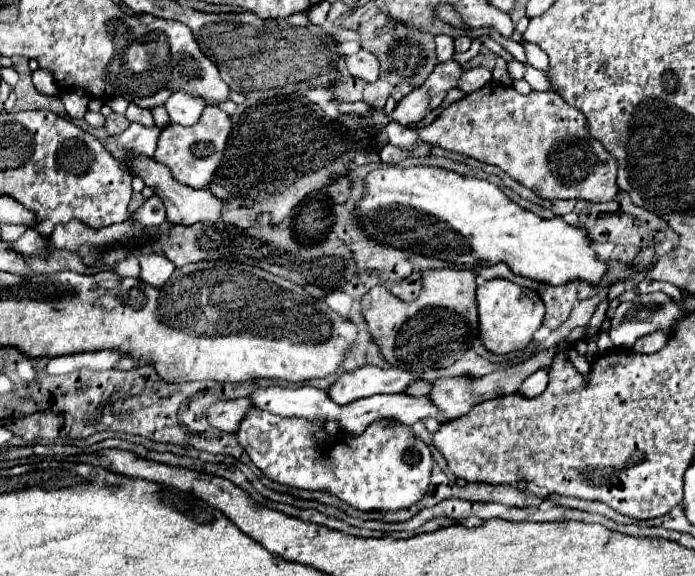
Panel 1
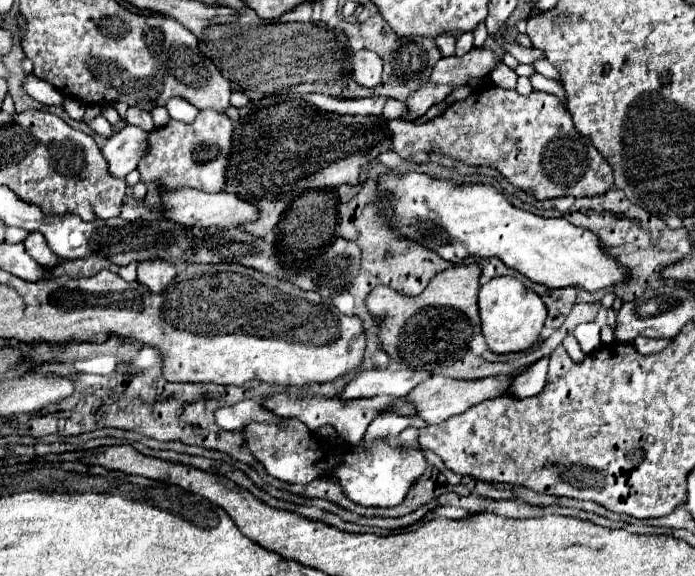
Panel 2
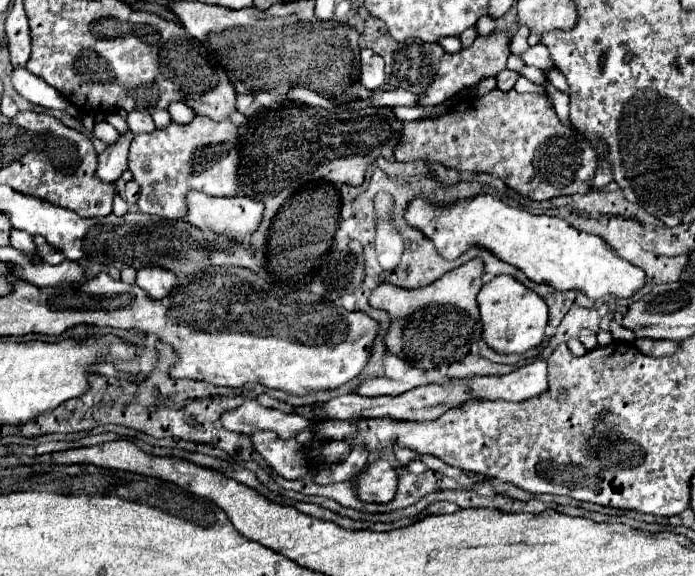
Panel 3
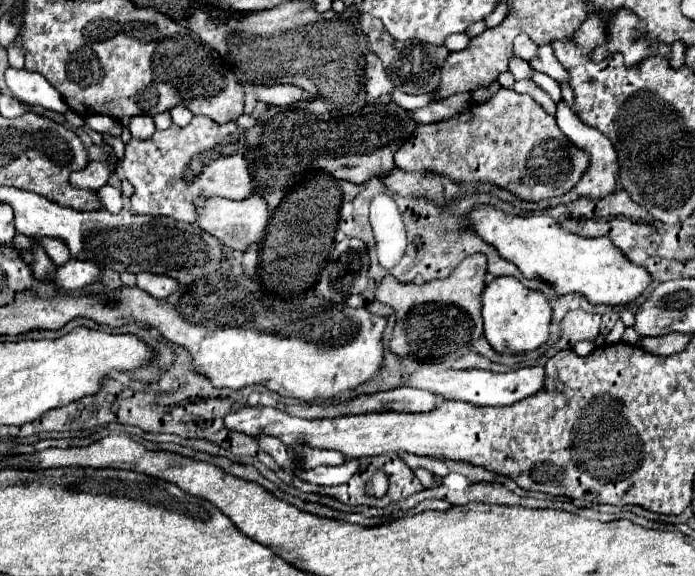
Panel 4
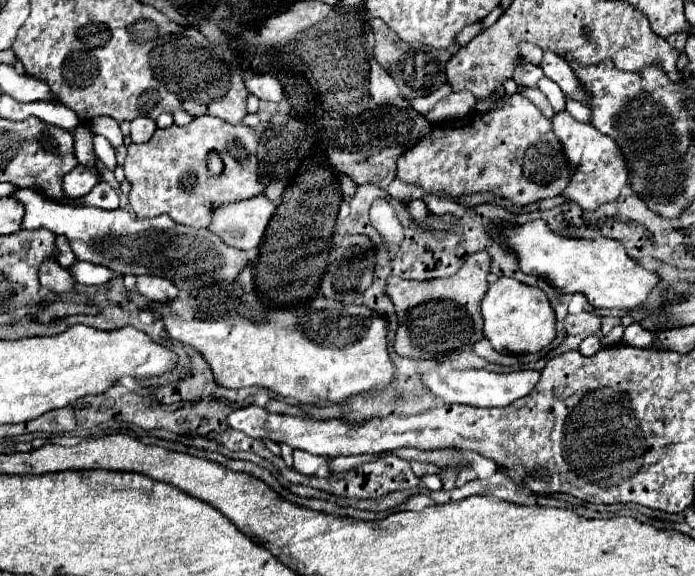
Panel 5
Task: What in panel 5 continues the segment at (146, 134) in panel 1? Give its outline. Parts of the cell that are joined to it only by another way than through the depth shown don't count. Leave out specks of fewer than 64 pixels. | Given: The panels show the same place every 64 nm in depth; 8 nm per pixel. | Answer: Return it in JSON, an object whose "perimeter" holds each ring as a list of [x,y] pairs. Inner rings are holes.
{"perimeter":[[[78,166],[72,172],[68,172],[68,176],[64,176],[62,188],[64,188],[66,196],[80,198],[80,196],[86,196],[98,182],[100,182],[100,176],[96,170]]]}

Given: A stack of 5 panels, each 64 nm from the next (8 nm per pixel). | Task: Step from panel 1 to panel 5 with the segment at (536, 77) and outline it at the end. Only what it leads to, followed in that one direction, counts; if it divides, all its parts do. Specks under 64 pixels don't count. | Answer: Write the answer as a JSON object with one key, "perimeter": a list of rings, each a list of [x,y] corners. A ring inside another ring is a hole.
{"perimeter":[[[566,110],[558,112],[552,118],[552,122],[554,122],[554,132],[556,132],[556,136],[560,136],[560,142],[564,146],[564,154],[568,156],[568,160],[574,168],[572,182],[562,192],[564,198],[568,198],[570,202],[576,202],[584,210],[596,210],[600,204],[612,202],[620,194],[630,190],[624,158],[620,156],[620,148],[616,148],[616,144],[612,144],[610,136],[596,132],[596,128],[592,128],[592,124],[574,120]]]}

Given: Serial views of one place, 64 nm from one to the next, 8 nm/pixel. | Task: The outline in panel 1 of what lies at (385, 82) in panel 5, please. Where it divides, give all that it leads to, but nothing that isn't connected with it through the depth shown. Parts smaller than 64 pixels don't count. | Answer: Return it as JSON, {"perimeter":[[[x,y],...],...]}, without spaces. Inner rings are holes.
{"perimeter":[[[358,50],[356,54],[352,54],[352,56],[346,58],[346,64],[348,64],[348,72],[352,76],[362,78],[366,82],[376,82],[378,80],[380,64],[374,58],[374,54],[370,54],[366,50]]]}

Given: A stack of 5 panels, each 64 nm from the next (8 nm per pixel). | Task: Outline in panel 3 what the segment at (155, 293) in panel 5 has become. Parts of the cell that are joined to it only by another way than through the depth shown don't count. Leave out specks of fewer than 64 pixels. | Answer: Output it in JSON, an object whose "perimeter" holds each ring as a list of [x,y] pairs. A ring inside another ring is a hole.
{"perimeter":[[[140,268],[136,284],[148,292],[152,298],[164,298],[176,284],[176,274],[166,268]]]}

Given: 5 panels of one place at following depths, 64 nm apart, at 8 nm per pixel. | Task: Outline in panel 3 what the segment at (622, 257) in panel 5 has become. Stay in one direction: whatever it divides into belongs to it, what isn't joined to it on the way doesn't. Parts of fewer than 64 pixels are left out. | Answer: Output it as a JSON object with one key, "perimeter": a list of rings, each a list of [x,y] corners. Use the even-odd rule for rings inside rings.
{"perimeter":[[[478,194],[444,206],[416,198],[408,204],[404,218],[412,228],[432,240],[446,260],[456,260],[468,248],[484,248],[502,262],[522,270],[532,282],[548,284],[556,290],[578,290],[592,300],[600,300],[608,294],[630,298],[646,282],[644,270],[618,258],[600,236],[580,232],[564,218],[536,216],[512,208],[490,194]]]}

